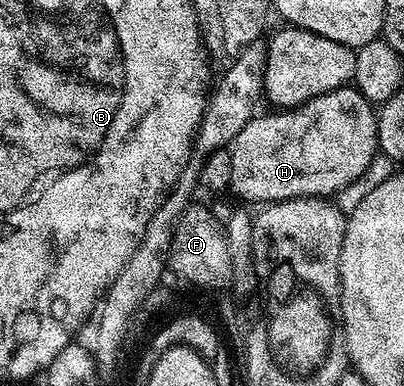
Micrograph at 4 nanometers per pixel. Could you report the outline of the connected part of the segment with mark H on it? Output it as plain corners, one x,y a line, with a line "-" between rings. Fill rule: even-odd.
353,86
320,94
299,108
274,110
271,113
271,116
255,115
228,147
232,158
230,188
246,200
259,200
259,205
265,206
275,200
291,200
301,196
333,197
356,182
356,178
360,178
374,157
379,155
379,113
375,105

